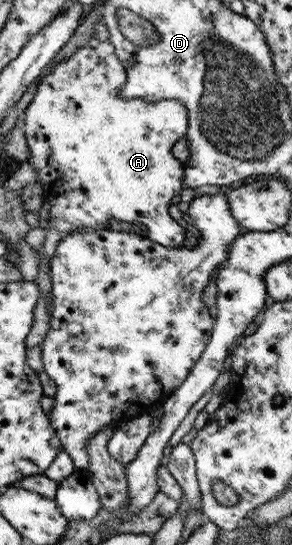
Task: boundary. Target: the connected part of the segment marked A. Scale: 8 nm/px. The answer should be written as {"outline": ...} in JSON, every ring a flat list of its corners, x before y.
{"outline":[[94,37,89,38,73,56,63,62,56,63,50,71,46,71,38,83,35,95,32,100,25,106,23,115,20,117,20,126,24,133,27,147,30,153,27,161,39,174,39,183,42,187,43,202,47,201,50,205,49,219,53,222,57,232,61,236,71,232,78,227,91,227,91,230,108,229,108,219,118,219,125,223,142,223,147,229,146,237,155,244,162,245,166,248,181,246,181,241,185,237,186,231,173,220,167,209,171,203,171,197,179,193,182,189,182,179,184,166,171,154,171,146,184,136,187,130,187,109,184,109,180,101,176,99,160,99,159,101,145,101,140,97,133,99,120,98,118,91,123,87,126,80,124,67,119,59,114,55,114,48,109,42,101,43]]}

